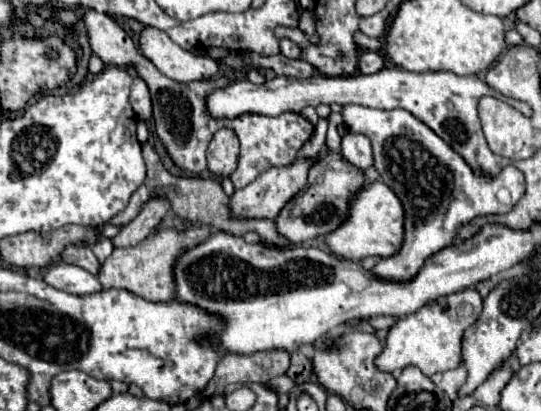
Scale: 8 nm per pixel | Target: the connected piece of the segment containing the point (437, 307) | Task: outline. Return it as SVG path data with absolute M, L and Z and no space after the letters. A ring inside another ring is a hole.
M467 288L449 296L441 296L431 304L425 304L415 314L399 318L387 332L383 352L377 356L375 366L383 372L397 372L405 366L417 366L425 376L445 372L461 364L461 338L463 332L479 318L483 298L477 290Z

